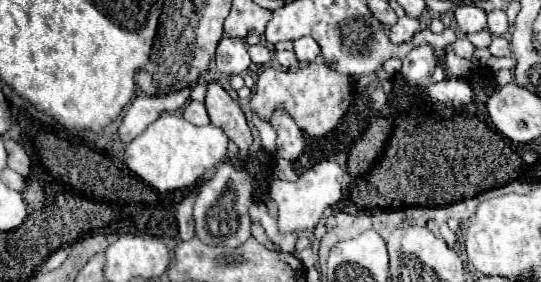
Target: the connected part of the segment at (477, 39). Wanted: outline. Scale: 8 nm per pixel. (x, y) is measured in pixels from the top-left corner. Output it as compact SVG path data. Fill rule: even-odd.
M484 28L484 30L480 30L480 32L468 34L468 40L470 40L476 48L484 48L484 46L490 46L490 42L492 42L492 34Z

